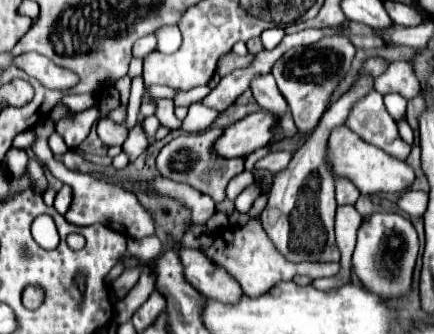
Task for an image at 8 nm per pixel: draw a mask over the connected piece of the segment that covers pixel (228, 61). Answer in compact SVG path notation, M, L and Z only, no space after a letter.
M230 51L230 53L226 53L224 57L220 57L220 61L218 61L218 69L216 69L216 73L220 75L220 77L224 77L224 75L228 75L230 71L234 71L234 69L242 69L242 67L248 67L250 63L252 63L252 55L248 53L248 55L244 55L244 57L240 57L240 55L236 55L234 51Z

